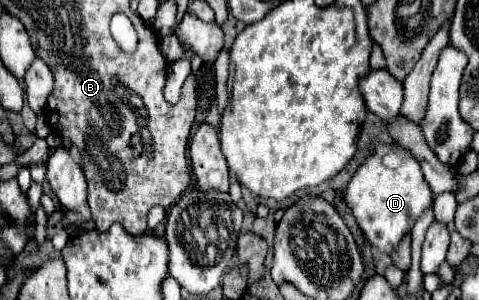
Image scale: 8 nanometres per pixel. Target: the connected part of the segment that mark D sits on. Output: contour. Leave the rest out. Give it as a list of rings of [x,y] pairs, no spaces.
[[[384,144],[378,146],[376,152],[368,156],[366,162],[354,172],[344,188],[344,200],[370,244],[384,254],[392,254],[400,238],[412,230],[414,222],[432,202],[432,190],[424,182],[418,160],[408,150],[398,144]]]

